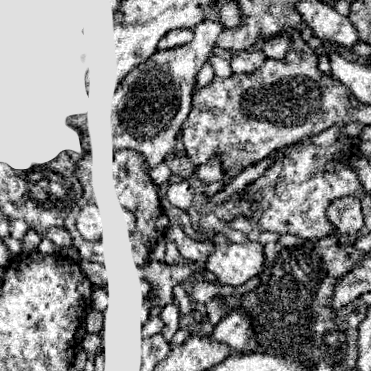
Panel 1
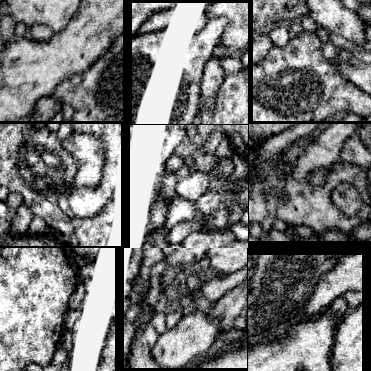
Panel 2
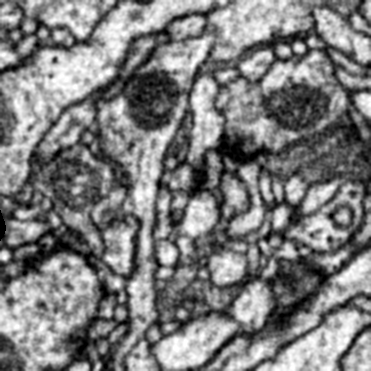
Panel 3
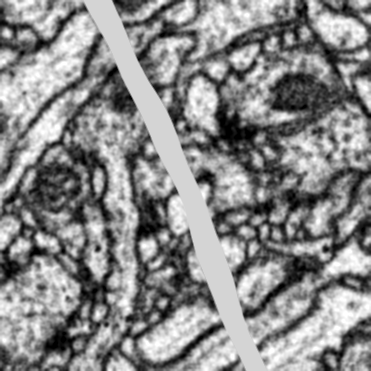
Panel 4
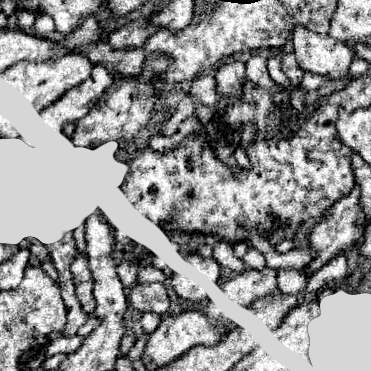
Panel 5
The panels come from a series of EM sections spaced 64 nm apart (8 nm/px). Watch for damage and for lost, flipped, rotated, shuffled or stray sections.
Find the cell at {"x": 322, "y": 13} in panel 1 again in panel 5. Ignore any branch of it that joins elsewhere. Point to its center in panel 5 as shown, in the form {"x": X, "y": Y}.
{"x": 317, "y": 54}

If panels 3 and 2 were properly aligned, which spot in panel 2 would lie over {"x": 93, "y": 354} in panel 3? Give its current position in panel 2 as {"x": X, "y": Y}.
{"x": 67, "y": 346}

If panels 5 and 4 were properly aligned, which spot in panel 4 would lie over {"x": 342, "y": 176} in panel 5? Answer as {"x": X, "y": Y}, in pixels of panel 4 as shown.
{"x": 365, "y": 157}

